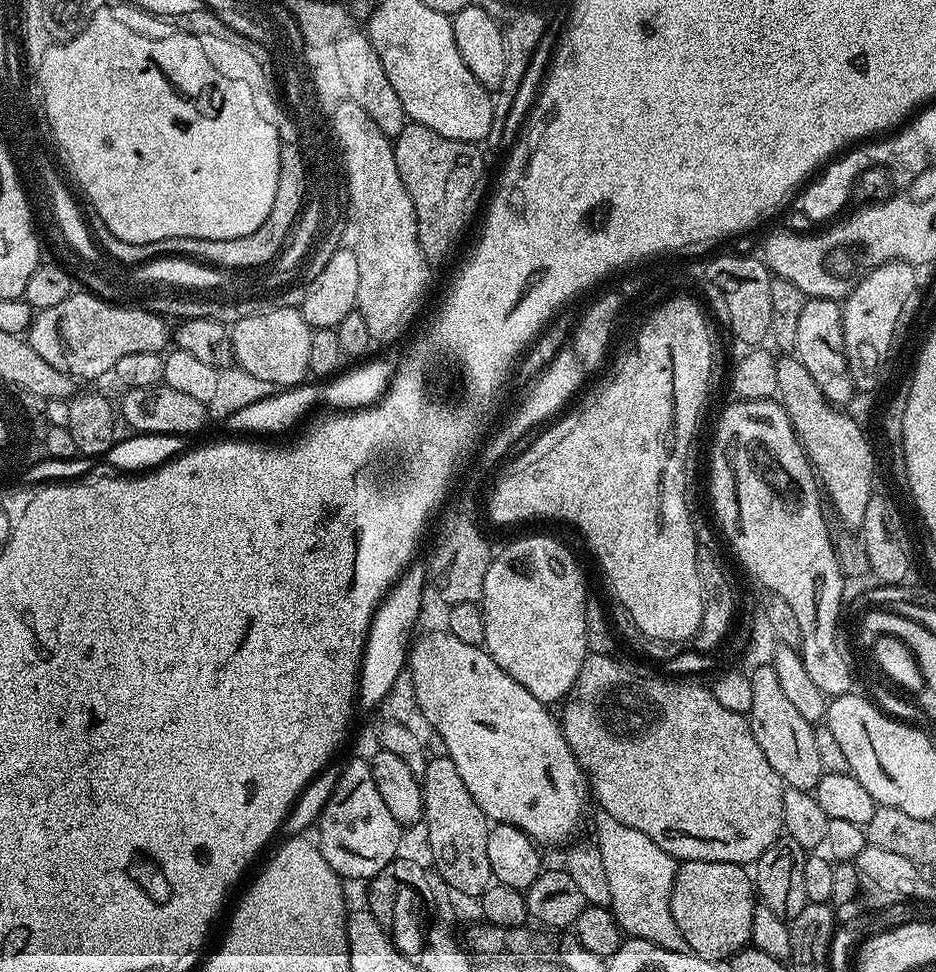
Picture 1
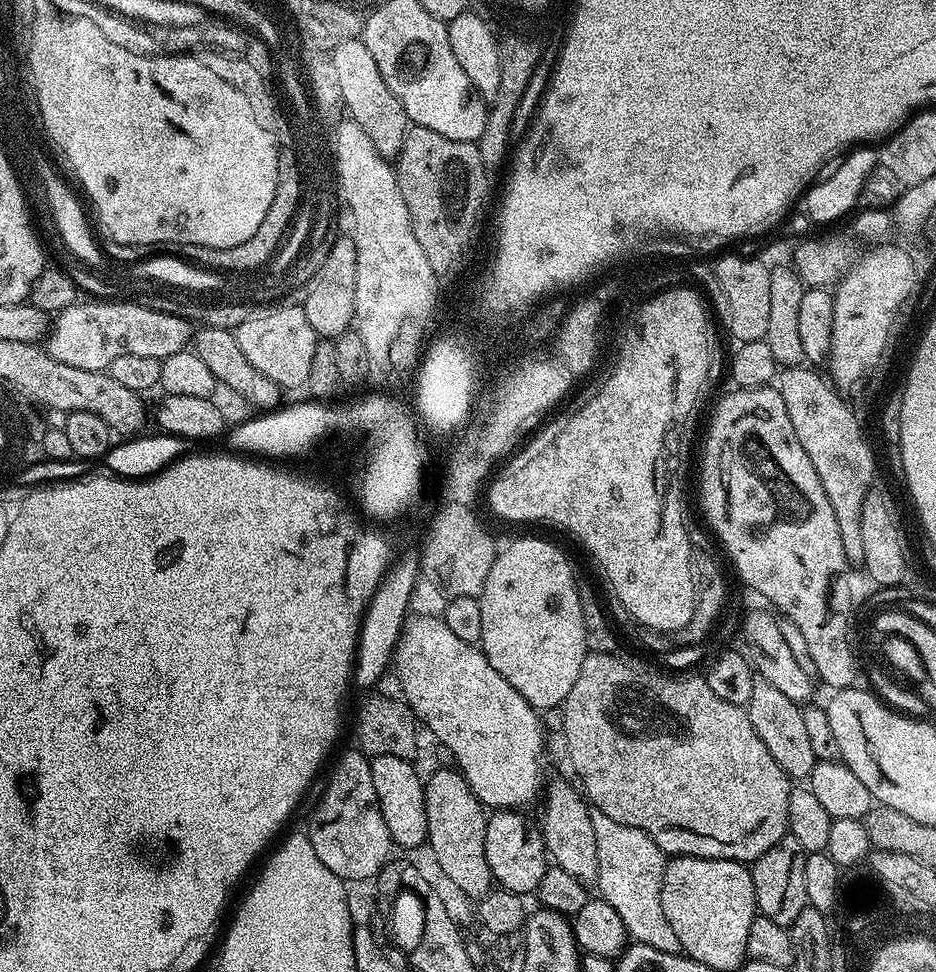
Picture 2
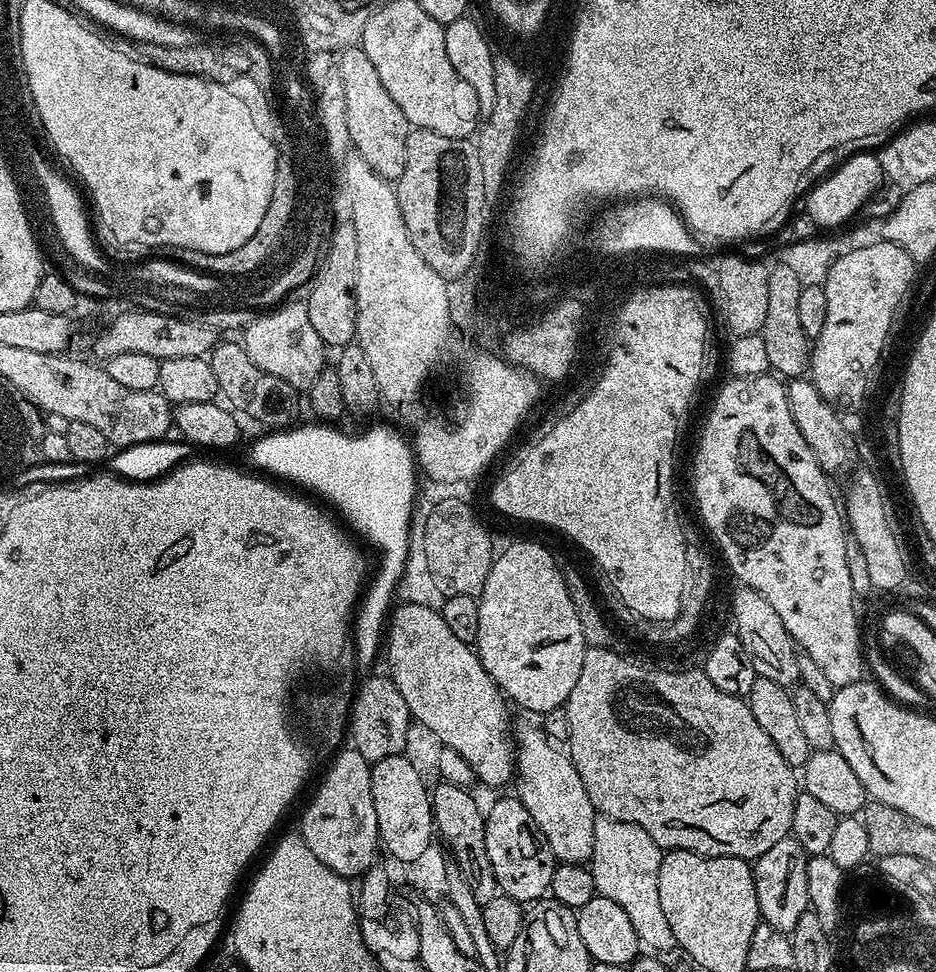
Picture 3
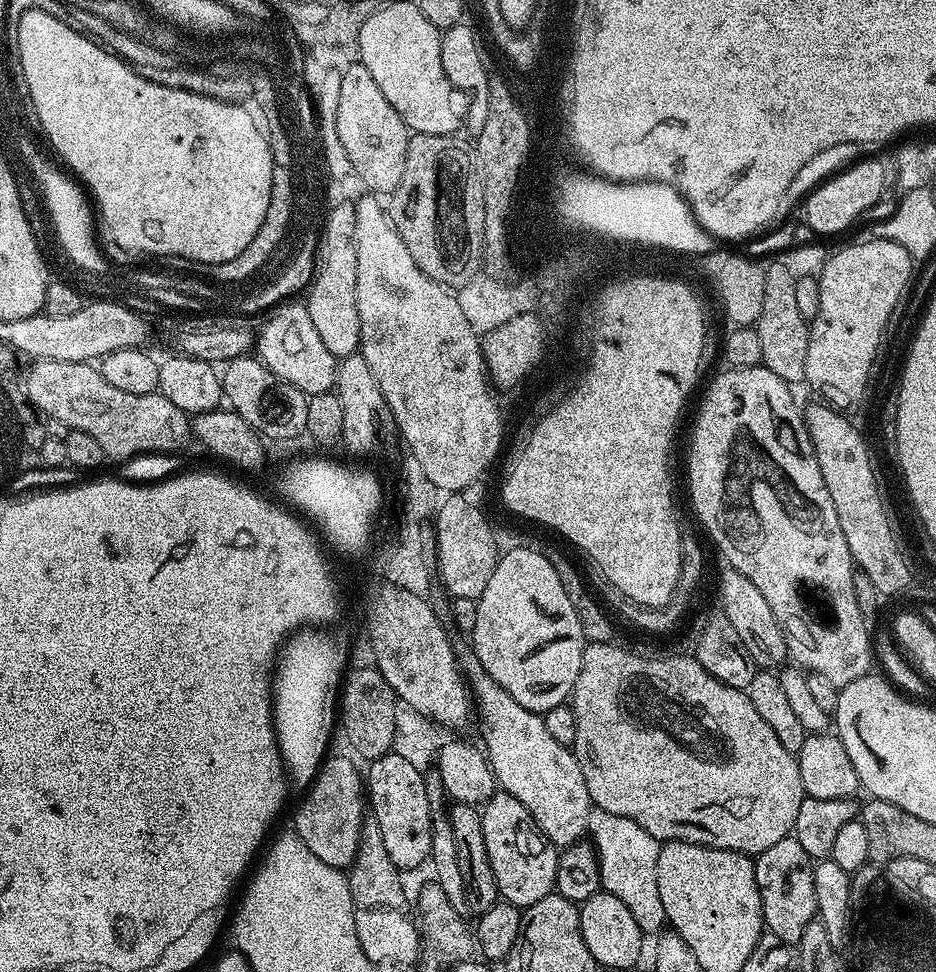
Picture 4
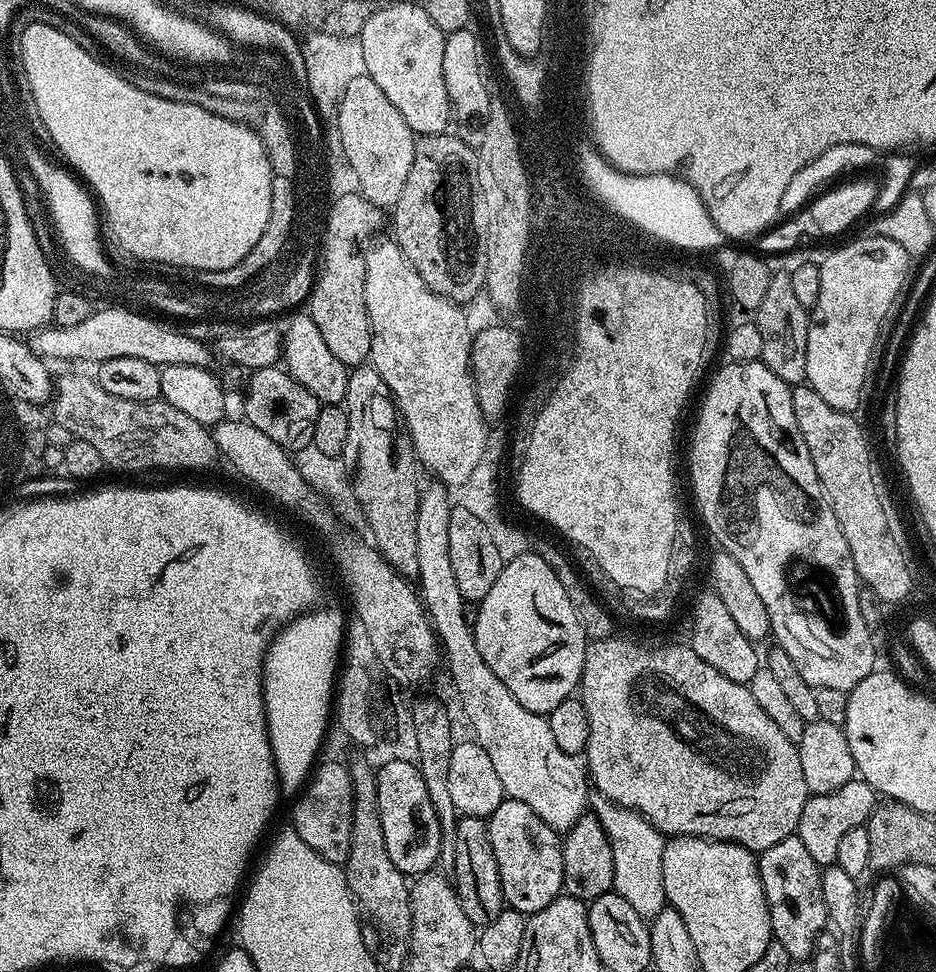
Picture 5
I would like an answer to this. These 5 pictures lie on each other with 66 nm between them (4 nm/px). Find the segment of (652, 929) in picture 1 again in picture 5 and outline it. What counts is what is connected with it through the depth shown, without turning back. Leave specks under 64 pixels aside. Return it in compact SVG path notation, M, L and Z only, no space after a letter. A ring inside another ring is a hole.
M598 791L591 793L590 808L602 822L602 830L606 830L606 838L613 854L613 889L619 896L626 898L626 902L630 902L634 910L638 910L638 914L644 921L650 922L666 906L664 879L662 878L662 850L666 843L664 833L659 832L639 812L607 800Z

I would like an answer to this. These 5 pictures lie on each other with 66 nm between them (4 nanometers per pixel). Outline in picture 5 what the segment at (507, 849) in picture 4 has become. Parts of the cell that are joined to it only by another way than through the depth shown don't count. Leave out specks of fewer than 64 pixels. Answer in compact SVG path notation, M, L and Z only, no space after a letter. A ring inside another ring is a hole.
M505 798L486 820L490 846L494 850L494 862L498 862L498 878L502 882L504 903L516 912L531 914L550 906L556 896L561 895L564 886L564 863L562 862L561 837L526 802Z

